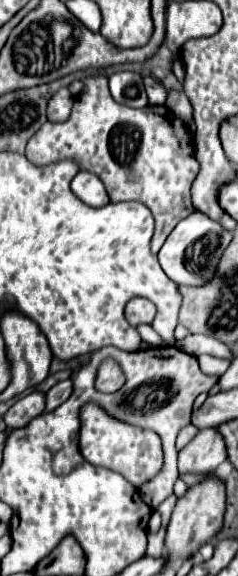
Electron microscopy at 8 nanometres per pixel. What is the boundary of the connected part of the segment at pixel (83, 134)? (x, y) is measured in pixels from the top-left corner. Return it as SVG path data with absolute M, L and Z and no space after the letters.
M91 75L83 79L83 91L77 95L73 103L71 117L63 123L45 123L41 129L29 139L25 157L35 165L49 165L61 159L75 159L81 163L83 171L95 173L113 203L117 201L141 201L145 203L151 213L155 215L155 239L151 241L151 251L159 251L165 243L167 235L173 231L173 227L185 219L189 213L193 213L191 203L191 183L199 173L199 163L195 159L193 151L193 139L185 127L185 123L167 109L167 107L153 107L135 109L119 105L111 93L109 93L109 79L107 75Z

